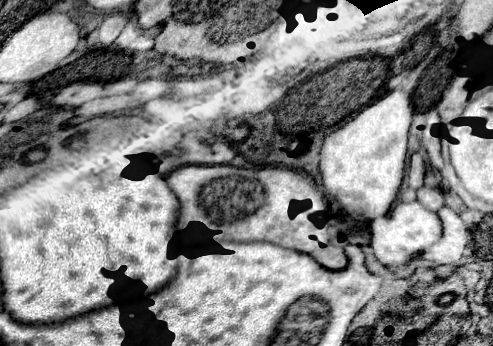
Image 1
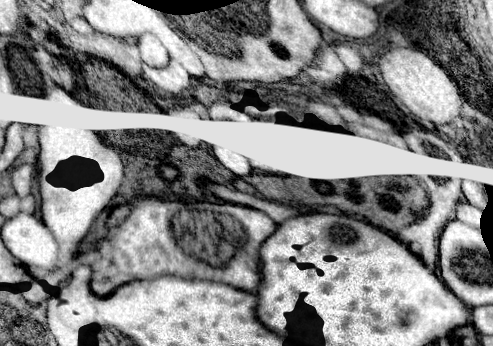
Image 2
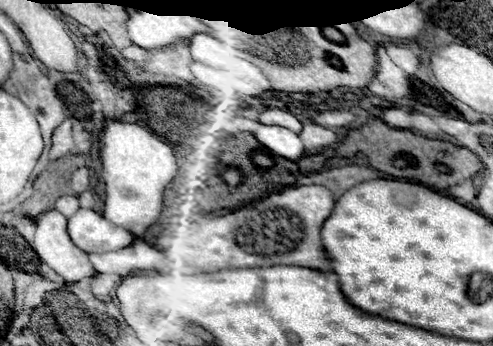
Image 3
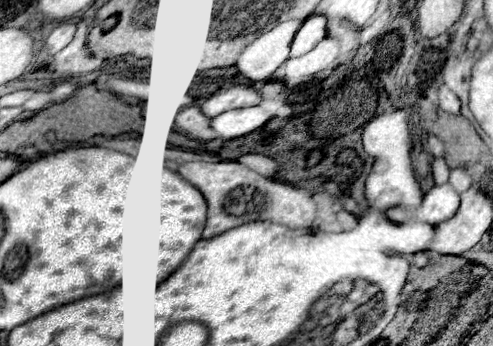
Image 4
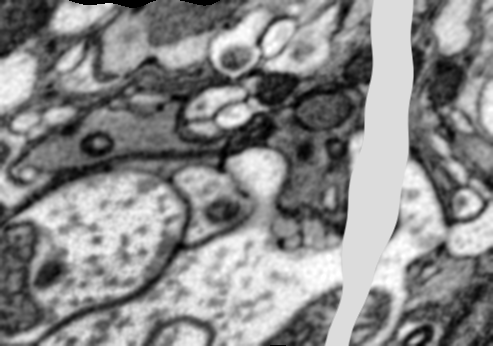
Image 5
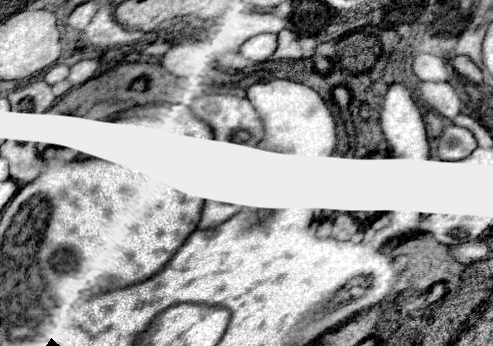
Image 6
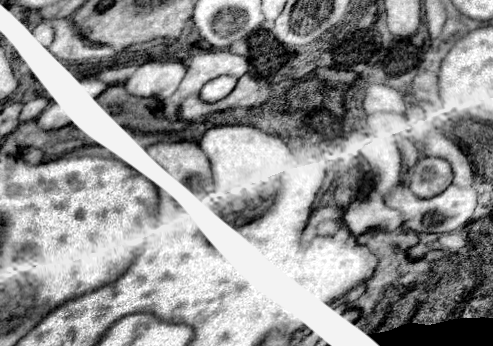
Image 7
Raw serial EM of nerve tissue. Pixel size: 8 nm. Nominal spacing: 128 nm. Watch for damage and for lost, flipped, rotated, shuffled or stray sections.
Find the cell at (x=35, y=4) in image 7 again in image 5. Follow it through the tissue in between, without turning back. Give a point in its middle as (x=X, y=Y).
(x=71, y=17)

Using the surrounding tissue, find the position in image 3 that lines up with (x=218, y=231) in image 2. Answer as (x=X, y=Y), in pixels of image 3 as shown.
(x=275, y=229)

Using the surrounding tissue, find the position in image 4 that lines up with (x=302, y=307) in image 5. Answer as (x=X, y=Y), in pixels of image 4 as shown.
(x=311, y=298)

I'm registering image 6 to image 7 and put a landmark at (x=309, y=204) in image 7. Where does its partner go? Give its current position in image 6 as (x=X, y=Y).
(x=320, y=217)

